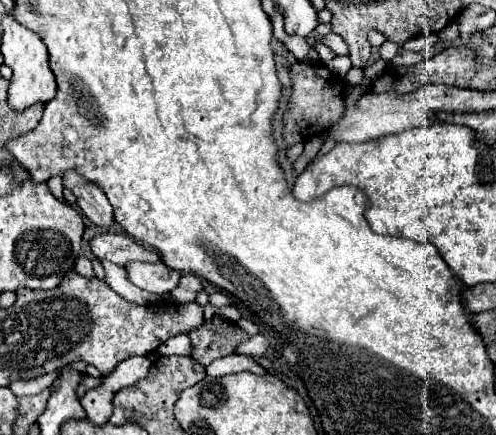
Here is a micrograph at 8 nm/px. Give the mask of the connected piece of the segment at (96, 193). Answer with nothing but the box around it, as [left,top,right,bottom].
[63,171,113,229]

